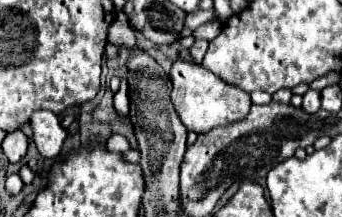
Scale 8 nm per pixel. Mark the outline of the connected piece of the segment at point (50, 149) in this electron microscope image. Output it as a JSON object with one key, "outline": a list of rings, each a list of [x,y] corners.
{"outline":[[[39,110],[31,116],[33,140],[43,158],[57,158],[61,154],[67,132],[61,128],[55,114],[47,110]]]}

